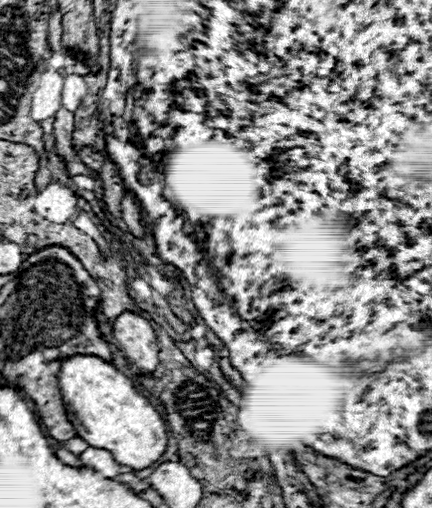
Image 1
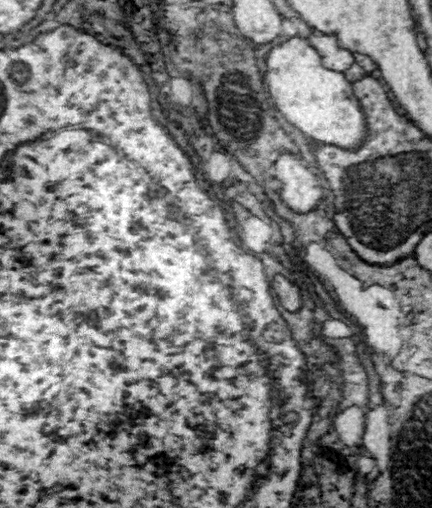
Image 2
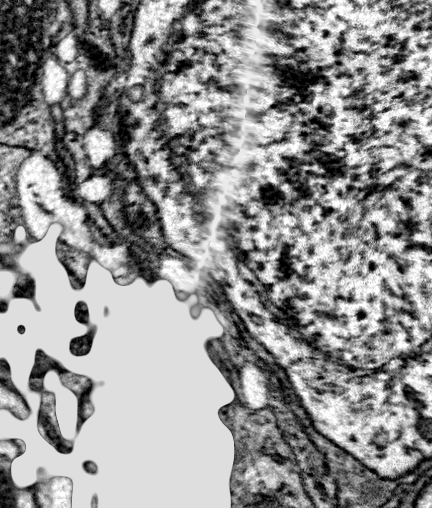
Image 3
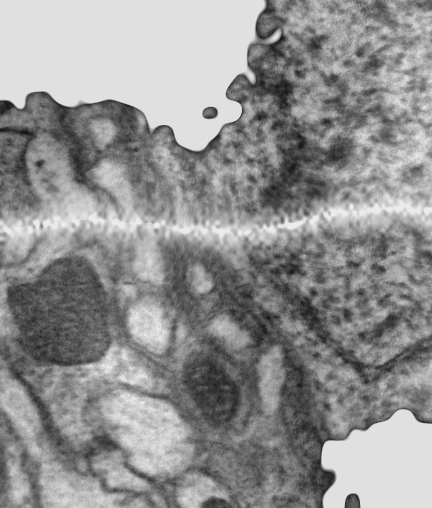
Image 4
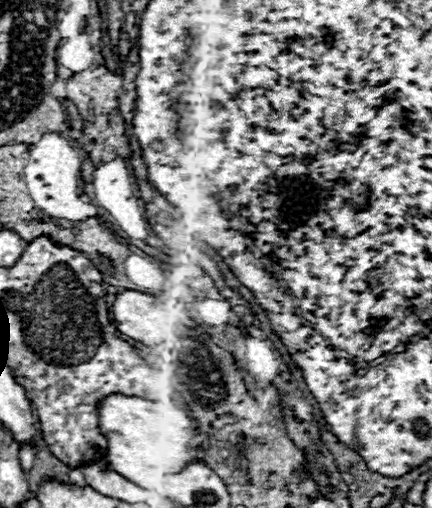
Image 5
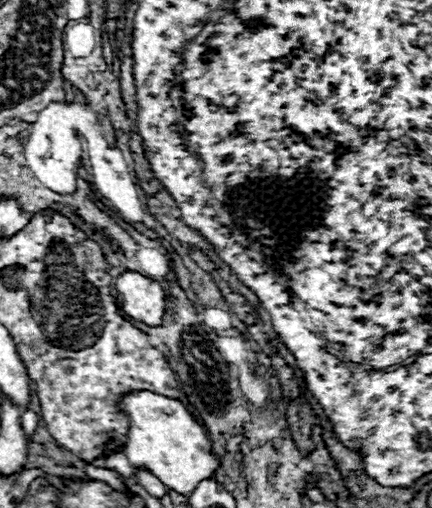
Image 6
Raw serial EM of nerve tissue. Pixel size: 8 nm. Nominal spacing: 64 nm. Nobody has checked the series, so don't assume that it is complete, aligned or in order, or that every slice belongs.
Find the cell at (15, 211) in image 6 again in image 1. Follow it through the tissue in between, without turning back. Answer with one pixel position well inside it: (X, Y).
(7, 259)

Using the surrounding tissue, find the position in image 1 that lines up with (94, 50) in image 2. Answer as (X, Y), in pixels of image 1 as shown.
(350, 450)

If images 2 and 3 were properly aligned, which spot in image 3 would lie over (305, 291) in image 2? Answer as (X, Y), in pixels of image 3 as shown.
(117, 224)

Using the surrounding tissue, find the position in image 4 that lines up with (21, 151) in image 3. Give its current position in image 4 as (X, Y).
(23, 138)

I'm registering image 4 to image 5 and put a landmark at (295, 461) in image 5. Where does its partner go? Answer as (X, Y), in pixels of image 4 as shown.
(305, 471)

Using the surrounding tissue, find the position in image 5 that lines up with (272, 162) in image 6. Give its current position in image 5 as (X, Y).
(275, 149)

